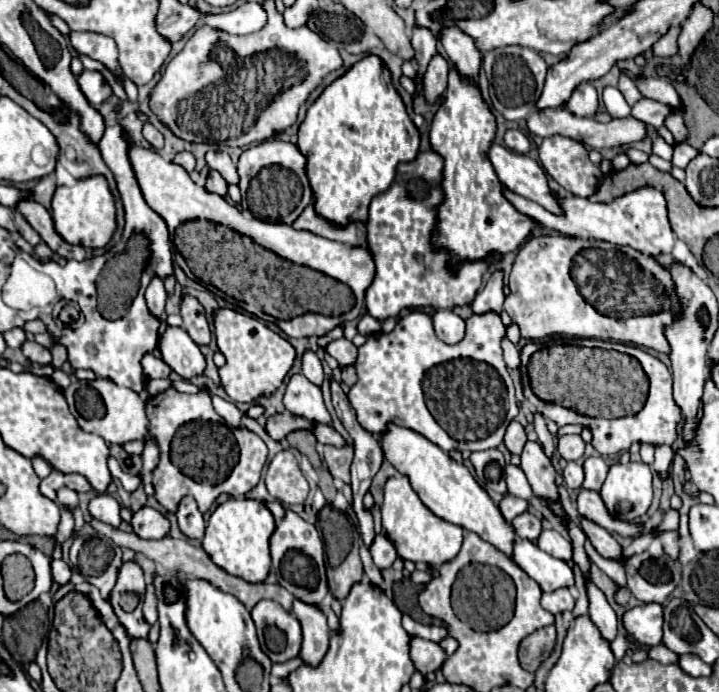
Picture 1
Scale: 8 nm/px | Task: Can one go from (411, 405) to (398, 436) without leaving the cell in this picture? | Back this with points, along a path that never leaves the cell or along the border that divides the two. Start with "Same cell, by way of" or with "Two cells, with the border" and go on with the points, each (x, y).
Two cells, with the border (378, 437), (387, 429), (387, 424), (391, 421), (399, 426), (411, 428), (411, 430), (419, 432), (427, 440), (439, 446), (441, 450), (449, 453)

